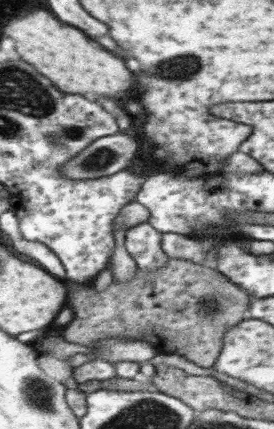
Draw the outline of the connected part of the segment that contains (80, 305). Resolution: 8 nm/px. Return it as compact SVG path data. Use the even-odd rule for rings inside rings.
M172 259L165 266L155 271L139 269L131 284L113 282L105 292L95 292L93 286L87 284L87 294L81 294L81 285L74 281L67 282L73 296L67 304L73 306L75 318L63 330L63 337L67 342L80 344L88 348L99 348L101 342L123 338L123 340L145 339L145 342L158 348L165 354L179 354L197 366L211 368L219 360L220 352L224 348L225 332L248 317L252 298L249 293L238 285L229 281L224 275L209 265L197 264L190 260ZM139 324L145 324L139 330Z

